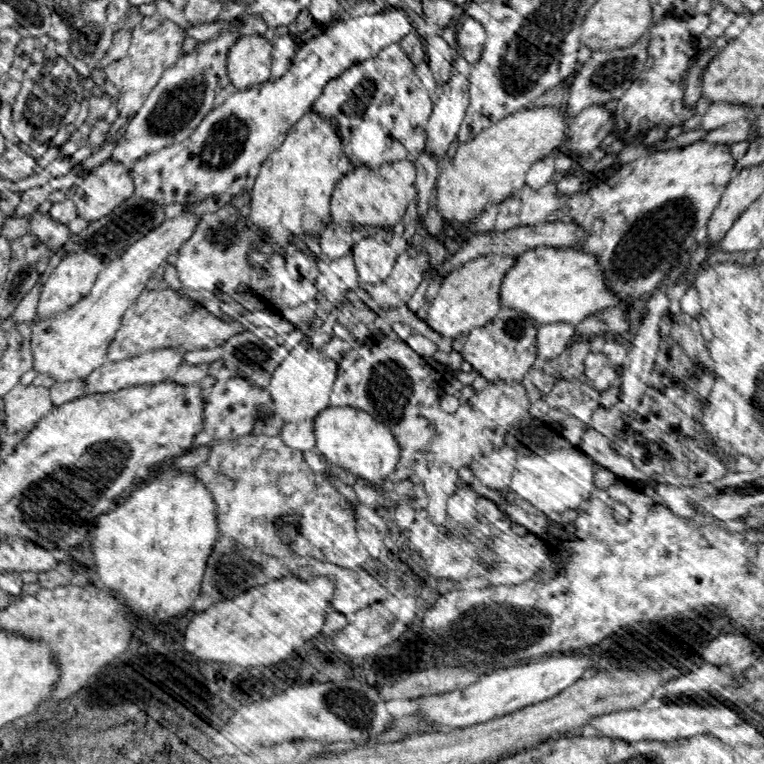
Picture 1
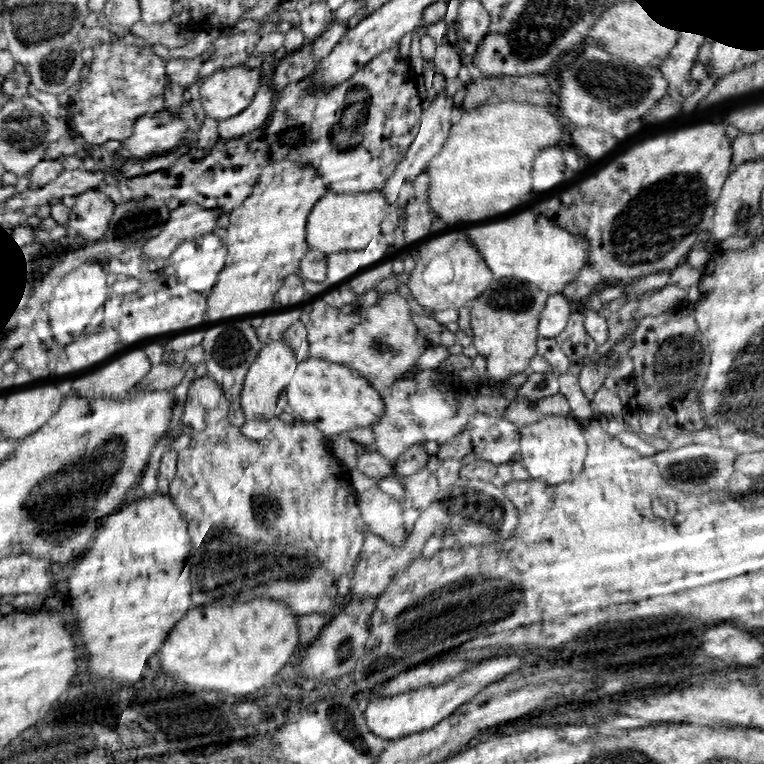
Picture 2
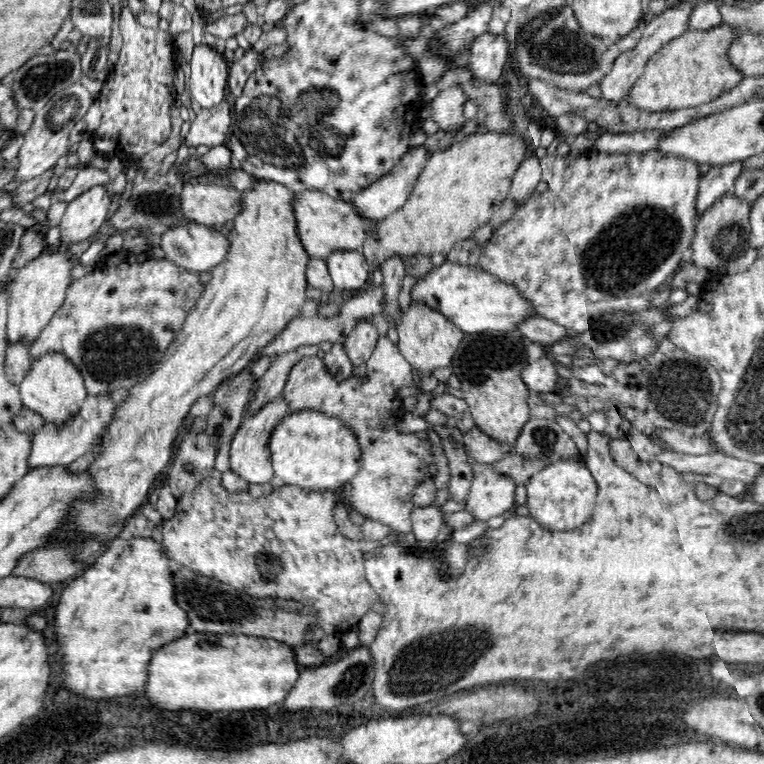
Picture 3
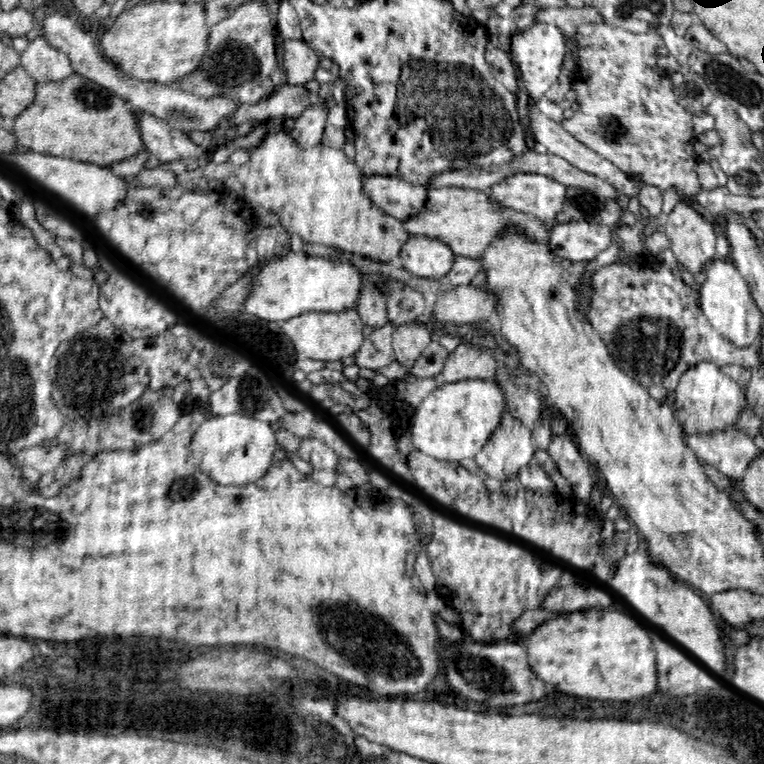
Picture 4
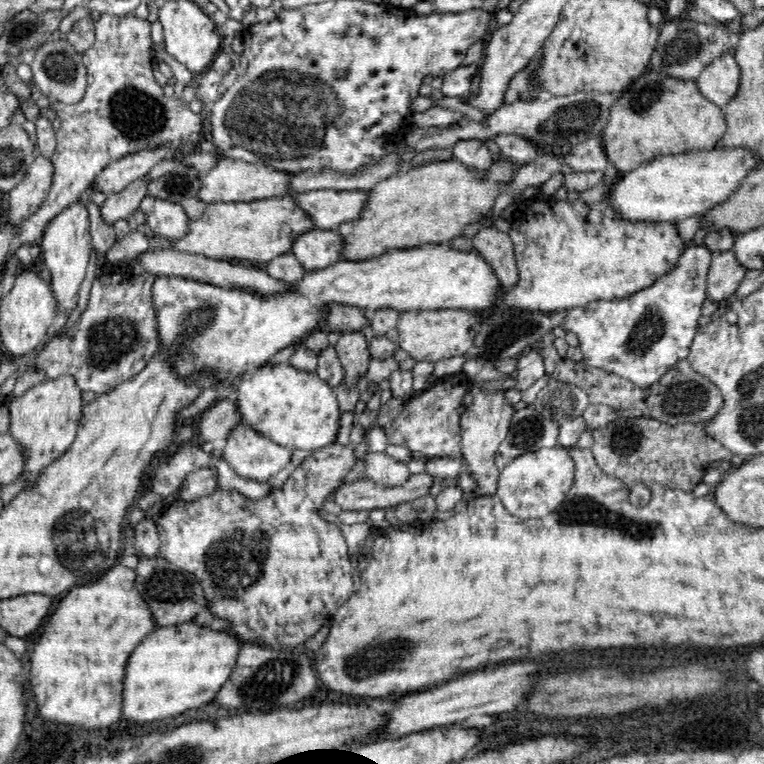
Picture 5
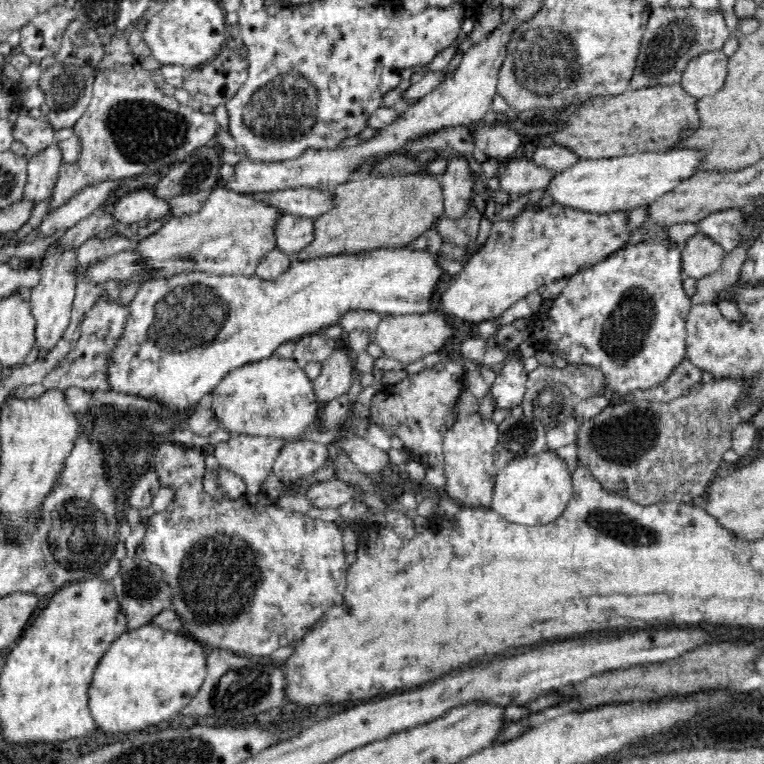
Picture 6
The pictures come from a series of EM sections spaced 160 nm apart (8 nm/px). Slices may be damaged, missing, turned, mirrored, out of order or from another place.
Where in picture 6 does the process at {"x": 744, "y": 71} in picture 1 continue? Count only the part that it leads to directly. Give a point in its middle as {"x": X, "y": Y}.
{"x": 654, "y": 119}

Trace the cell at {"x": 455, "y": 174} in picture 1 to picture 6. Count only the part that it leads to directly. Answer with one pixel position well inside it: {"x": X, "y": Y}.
{"x": 368, "y": 214}

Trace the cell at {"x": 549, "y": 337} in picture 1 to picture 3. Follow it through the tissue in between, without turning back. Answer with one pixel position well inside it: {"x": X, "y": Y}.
{"x": 540, "y": 378}

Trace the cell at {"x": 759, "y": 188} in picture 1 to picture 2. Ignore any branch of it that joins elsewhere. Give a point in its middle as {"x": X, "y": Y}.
{"x": 738, "y": 210}

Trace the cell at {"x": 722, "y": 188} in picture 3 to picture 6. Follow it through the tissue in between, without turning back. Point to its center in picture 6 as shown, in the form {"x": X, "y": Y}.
{"x": 627, "y": 316}

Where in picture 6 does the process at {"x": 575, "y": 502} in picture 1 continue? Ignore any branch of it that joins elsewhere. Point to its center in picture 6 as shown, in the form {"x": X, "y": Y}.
{"x": 533, "y": 490}

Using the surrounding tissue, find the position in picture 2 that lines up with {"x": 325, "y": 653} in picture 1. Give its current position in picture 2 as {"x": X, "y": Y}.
{"x": 321, "y": 668}

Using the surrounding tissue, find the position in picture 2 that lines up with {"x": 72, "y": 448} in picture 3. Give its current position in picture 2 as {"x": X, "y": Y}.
{"x": 84, "y": 409}

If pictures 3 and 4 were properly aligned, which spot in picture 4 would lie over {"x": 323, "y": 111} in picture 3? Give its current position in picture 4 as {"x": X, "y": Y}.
{"x": 405, "y": 89}

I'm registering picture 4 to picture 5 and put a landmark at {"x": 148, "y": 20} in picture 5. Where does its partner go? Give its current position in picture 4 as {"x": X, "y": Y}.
{"x": 595, "y": 42}

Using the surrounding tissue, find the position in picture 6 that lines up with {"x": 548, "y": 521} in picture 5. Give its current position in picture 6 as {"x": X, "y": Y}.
{"x": 551, "y": 524}

